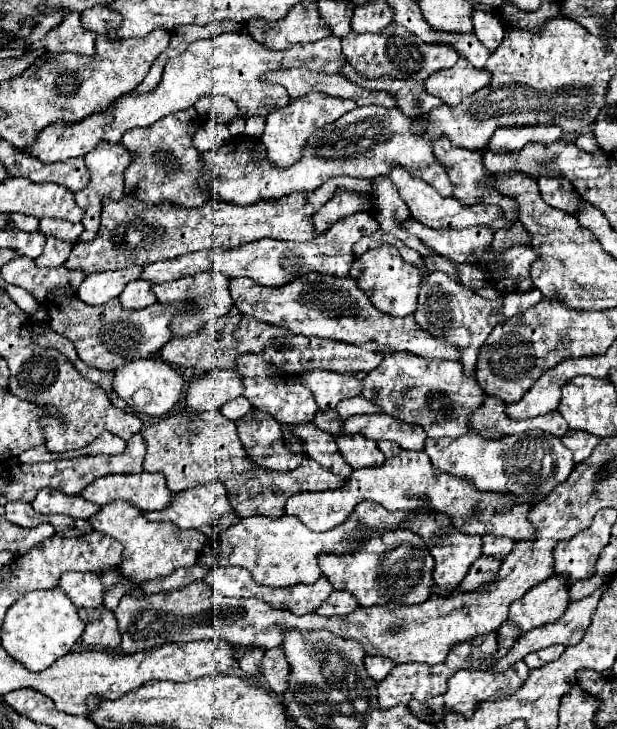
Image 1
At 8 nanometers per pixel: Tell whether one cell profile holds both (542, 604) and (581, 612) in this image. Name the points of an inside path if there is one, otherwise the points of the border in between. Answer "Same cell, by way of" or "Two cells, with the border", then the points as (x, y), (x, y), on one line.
Two cells, with the border (522, 634), (535, 629), (535, 627), (554, 623), (563, 616), (568, 604)

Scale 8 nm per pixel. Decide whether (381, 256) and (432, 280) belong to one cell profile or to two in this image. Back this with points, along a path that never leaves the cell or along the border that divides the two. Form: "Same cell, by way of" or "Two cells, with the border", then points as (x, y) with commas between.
Two cells, with the border (356, 258), (375, 247), (384, 244), (394, 245), (399, 250), (401, 257), (407, 263), (418, 267), (422, 273), (417, 304)

